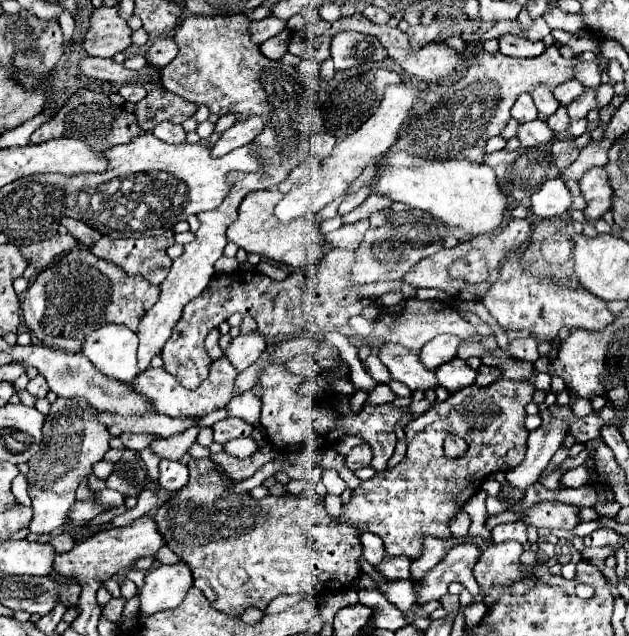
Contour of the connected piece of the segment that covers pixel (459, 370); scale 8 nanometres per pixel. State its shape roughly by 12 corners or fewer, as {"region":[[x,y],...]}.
{"region":[[460,358],[446,362],[436,374],[438,386],[450,394],[470,386],[476,372]]}

